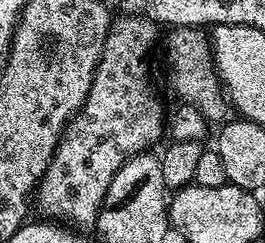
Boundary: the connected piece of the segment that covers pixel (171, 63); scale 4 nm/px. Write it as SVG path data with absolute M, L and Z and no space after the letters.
M174 26L167 33L165 38L163 35L162 46L164 42L164 62L168 65L168 82L172 85L173 92L180 97L181 103L198 108L198 112L202 112L209 123L223 123L226 118L226 95L220 77L216 75L209 31L198 26Z

